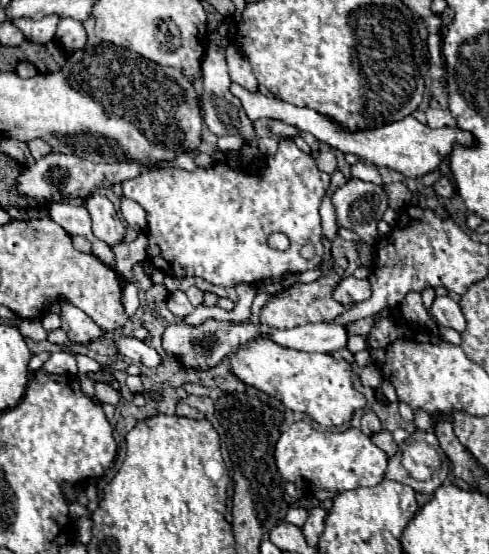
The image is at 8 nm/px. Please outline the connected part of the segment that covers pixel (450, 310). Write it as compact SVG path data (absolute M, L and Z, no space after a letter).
M441 296L441 298L435 298L433 306L431 306L431 316L441 324L441 326L447 326L447 328L453 328L457 332L463 332L465 330L465 316L461 314L461 306L455 298L451 296Z

